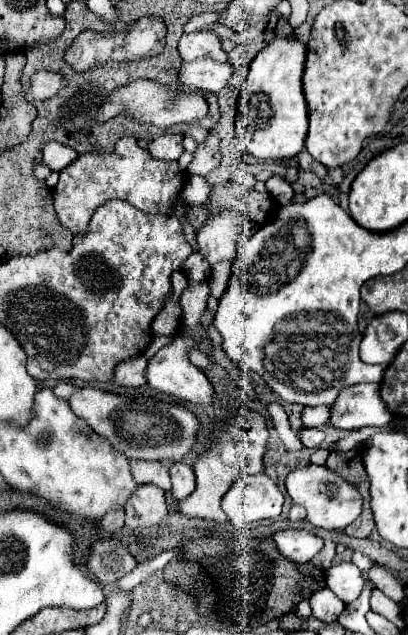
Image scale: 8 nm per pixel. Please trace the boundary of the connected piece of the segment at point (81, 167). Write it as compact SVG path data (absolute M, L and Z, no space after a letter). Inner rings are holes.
M121 137L111 153L79 155L69 167L59 173L59 183L53 189L55 211L59 221L73 233L83 233L95 209L111 199L129 201L143 213L169 215L181 195L187 171L179 169L177 161L157 161L147 149L137 145L135 137Z

